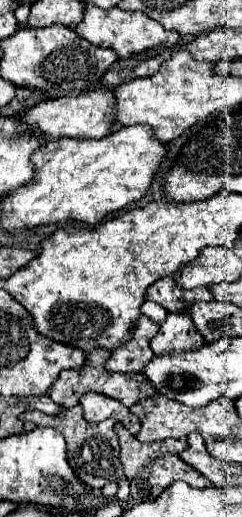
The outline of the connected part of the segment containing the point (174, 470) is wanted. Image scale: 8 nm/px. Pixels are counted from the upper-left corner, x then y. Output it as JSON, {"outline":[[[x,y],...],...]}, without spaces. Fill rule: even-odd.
{"outline":[[[163,455],[151,463],[151,467],[143,467],[135,479],[131,479],[131,499],[133,501],[153,501],[161,491],[165,491],[175,481],[187,481],[191,487],[205,489],[211,485],[209,479],[203,479],[199,471],[191,465],[183,463],[177,455]]]}

